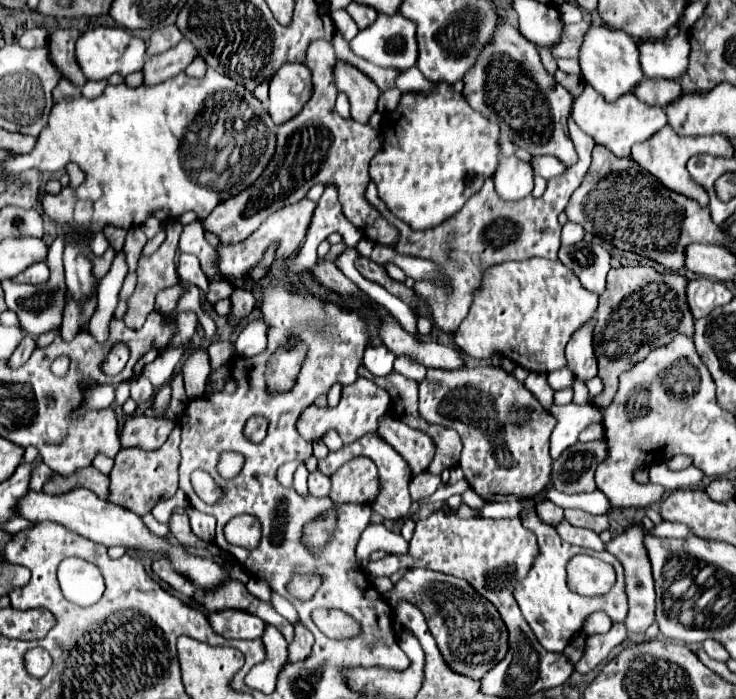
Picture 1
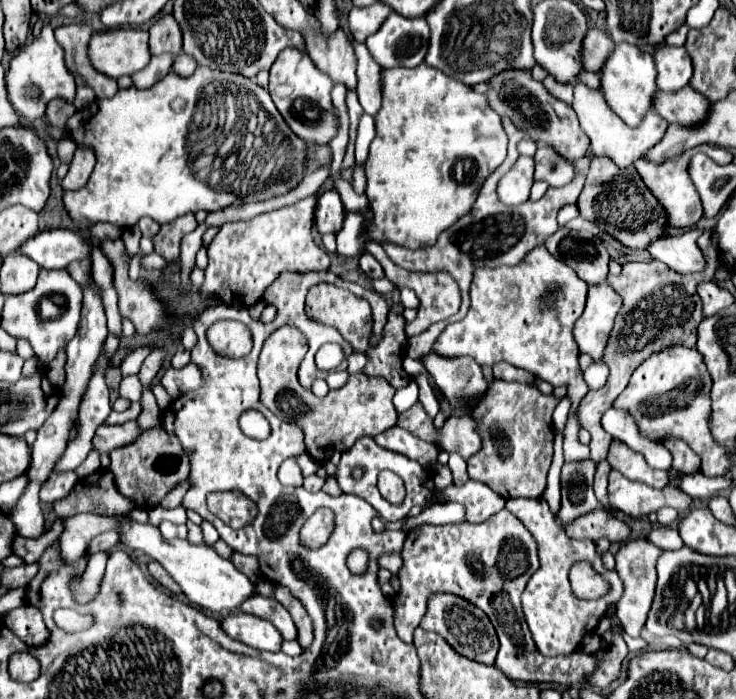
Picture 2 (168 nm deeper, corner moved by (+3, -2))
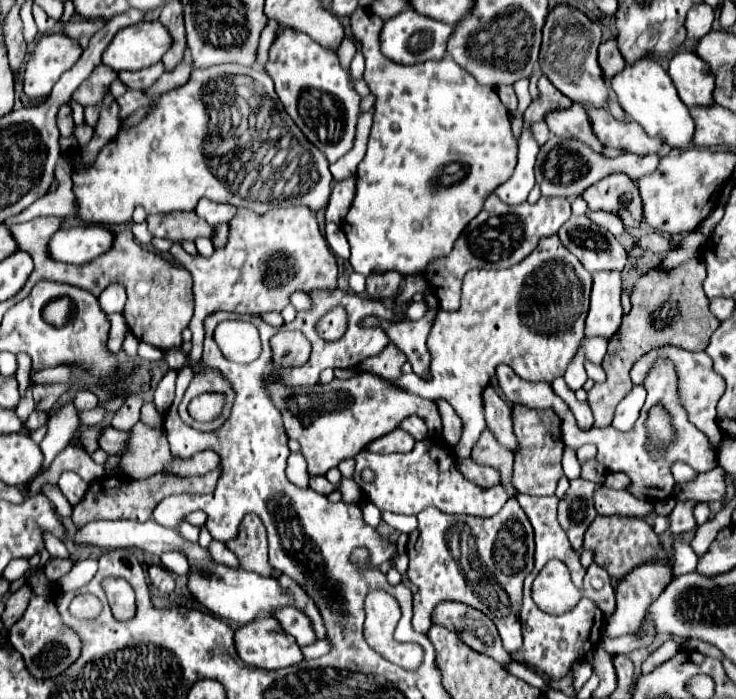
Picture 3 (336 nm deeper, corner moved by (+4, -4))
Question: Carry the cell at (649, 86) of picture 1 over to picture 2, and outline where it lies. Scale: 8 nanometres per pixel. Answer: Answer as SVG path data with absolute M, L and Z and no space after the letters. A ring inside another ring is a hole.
M689 85L685 89L679 89L675 93L657 91L655 95L655 111L669 123L675 123L679 127L699 127L705 123L711 103L707 97L691 89Z

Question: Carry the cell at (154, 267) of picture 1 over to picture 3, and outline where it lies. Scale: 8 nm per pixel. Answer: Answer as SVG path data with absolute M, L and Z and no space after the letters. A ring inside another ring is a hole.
M180 211L176 215L148 215L146 223L154 237L162 237L172 243L212 237L212 227L194 211Z

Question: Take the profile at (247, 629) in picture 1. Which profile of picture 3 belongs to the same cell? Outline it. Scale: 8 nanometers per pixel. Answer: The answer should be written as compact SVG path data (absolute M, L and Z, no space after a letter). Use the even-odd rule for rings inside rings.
M272 617L254 619L254 623L236 629L234 643L238 657L258 669L276 671L302 661L296 641Z

